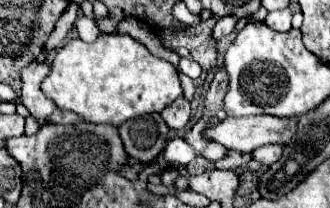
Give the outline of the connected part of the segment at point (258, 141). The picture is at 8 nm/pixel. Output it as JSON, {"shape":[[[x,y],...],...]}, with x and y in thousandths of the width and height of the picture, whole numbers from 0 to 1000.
{"shape":[[[824,553],[788,563],[739,563],[703,572],[685,563],[667,591],[630,601],[630,668],[679,697],[685,716],[709,716],[727,736],[758,736],[812,688],[867,697],[897,630],[891,572],[848,572]]]}

